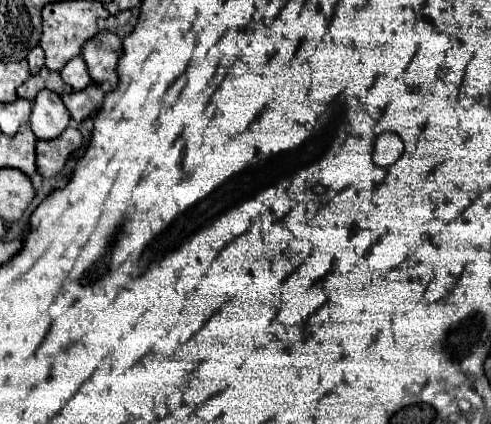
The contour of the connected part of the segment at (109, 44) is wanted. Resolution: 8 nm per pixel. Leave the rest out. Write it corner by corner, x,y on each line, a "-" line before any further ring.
99,31
97,37
87,41
81,49
81,57
87,63
89,75
95,83
99,83
105,93
117,87
117,59
121,55
121,39
113,31

